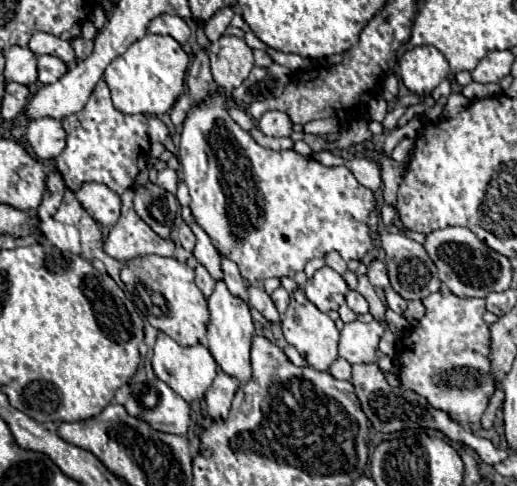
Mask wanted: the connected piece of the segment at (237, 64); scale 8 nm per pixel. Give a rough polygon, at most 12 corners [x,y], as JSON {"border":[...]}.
{"border":[[237,36],[209,46],[217,86],[237,88],[255,66],[253,50]]}

